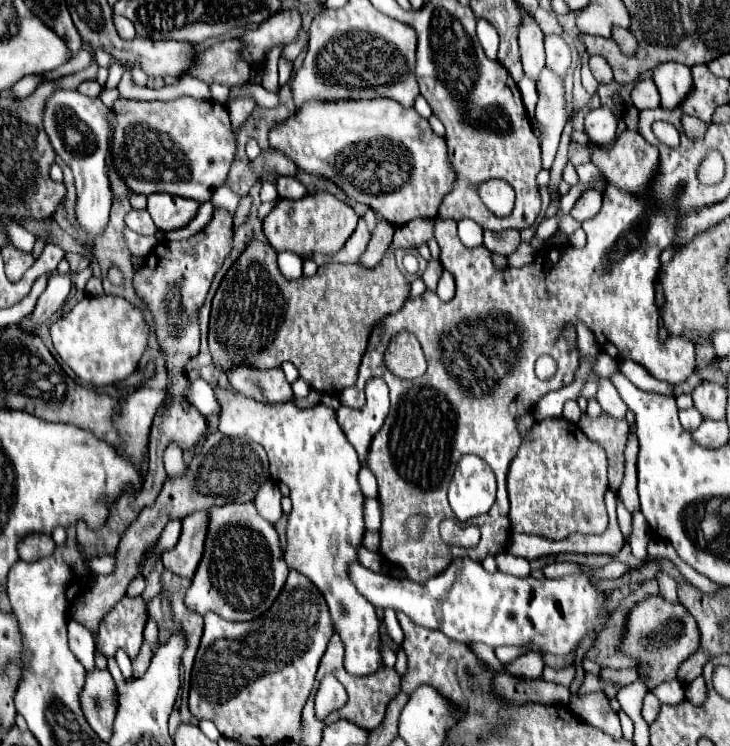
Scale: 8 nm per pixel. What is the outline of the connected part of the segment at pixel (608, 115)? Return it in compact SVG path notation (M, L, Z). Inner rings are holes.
M598 107L586 113L584 117L584 131L588 135L588 141L596 147L606 147L616 137L616 125L618 117L608 107Z

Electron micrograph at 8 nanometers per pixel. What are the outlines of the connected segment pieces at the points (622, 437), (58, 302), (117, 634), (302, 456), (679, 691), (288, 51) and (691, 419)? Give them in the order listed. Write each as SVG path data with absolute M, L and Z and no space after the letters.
M602 413L600 417L582 415L582 431L604 447L608 455L610 487L618 487L624 475L624 447L630 433L626 419L616 419L608 413Z
M70 273L50 277L50 279L48 279L48 285L46 285L46 289L44 289L44 293L40 295L40 299L38 299L34 311L32 311L32 319L22 321L20 325L22 325L26 331L34 331L36 325L48 321L48 319L64 305L66 297L70 295L70 289L72 289Z
M124 597L112 611L102 619L98 629L96 647L106 657L116 655L122 647L130 657L136 657L142 645L142 631L148 621L146 603L140 597Z
M216 389L216 395L222 405L220 427L218 427L220 433L228 437L246 437L250 441L260 443L268 453L272 479L282 481L290 487L292 511L288 515L288 525L286 525L286 549L284 549L286 565L306 575L322 591L334 619L334 629L338 631L340 639L346 645L346 655L344 655L346 669L354 675L370 675L382 665L380 637L378 637L380 623L372 603L368 603L368 599L364 599L348 579L348 563L356 559L356 547L362 543L362 535L364 535L364 517L362 517L364 495L358 485L360 461L356 451L352 451L348 439L344 439L344 431L340 431L340 425L336 423L336 411L324 405L316 405L312 409L298 409L292 403L266 405L248 399L236 391L222 391L222 389Z
M672 679L668 683L660 683L660 687L656 687L652 693L660 699L660 703L676 705L676 703L684 701L684 685L678 683L676 679Z
M302 28L300 30L300 33L298 35L298 39L295 43L287 44L283 51L282 51L282 57L288 59L291 62L294 62L296 57L301 53L303 50L305 44L307 43L307 34Z
M692 407L692 409L684 409L680 411L680 423L686 431L694 431L700 423L702 423L702 415Z

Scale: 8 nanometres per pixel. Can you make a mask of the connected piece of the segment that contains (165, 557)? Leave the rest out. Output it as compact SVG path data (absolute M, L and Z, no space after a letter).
M196 511L182 519L182 535L176 547L162 553L162 563L168 571L190 579L200 563L202 549L204 549L204 537L206 537L206 523L208 513Z

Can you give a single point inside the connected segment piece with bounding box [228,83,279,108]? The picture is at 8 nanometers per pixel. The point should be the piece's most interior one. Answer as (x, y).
(261, 97)

